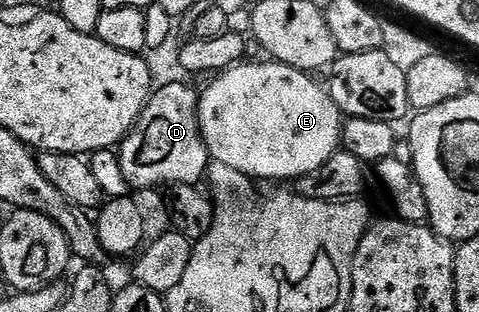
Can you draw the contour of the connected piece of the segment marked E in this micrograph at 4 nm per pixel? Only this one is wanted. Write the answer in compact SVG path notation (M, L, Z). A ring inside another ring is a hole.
M276 61L249 62L220 72L212 80L214 83L200 94L201 135L209 150L210 160L214 164L222 163L225 166L222 168L253 181L296 181L305 175L315 174L342 146L343 112L337 108L328 90L313 80L316 78L312 74Z

